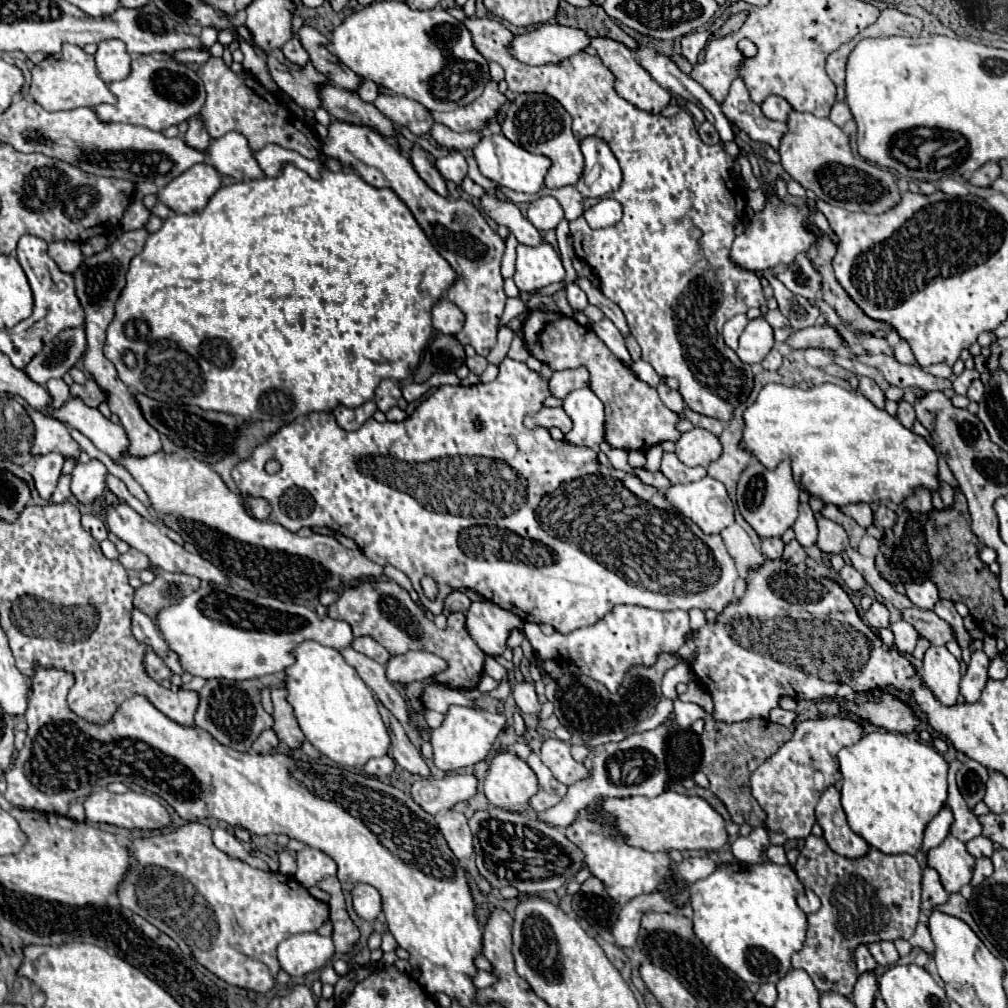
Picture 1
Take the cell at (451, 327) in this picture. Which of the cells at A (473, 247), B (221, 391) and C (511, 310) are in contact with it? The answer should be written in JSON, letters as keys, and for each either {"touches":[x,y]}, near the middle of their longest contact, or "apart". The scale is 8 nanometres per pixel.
{"A":{"touches":[459,309]},"B":{"touches":[431,311]},"C":"apart"}

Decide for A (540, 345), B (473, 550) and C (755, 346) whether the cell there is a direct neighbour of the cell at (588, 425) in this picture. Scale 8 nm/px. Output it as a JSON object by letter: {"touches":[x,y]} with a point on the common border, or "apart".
{"A":{"touches":[603,407]},"B":{"touches":[579,445]},"C":"apart"}

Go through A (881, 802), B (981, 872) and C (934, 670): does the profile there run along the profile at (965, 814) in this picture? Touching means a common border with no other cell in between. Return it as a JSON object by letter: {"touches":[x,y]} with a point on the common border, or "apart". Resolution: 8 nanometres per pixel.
{"A":{"touches":[947,784]},"B":"apart","C":"apart"}

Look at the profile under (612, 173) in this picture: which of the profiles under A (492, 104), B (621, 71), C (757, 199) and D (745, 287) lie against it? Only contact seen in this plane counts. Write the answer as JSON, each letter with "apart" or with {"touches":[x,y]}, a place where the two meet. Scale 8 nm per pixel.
{"A":"apart","B":"apart","C":"apart","D":{"touches":[613,155]}}

